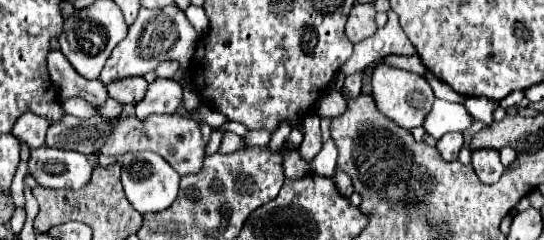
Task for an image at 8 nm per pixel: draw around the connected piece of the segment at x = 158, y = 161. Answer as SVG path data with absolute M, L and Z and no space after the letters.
M127 153L123 157L121 181L125 187L127 201L141 215L165 211L167 207L171 207L179 193L179 175L161 157L157 157L157 153Z

